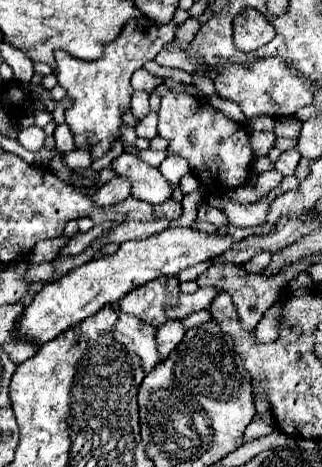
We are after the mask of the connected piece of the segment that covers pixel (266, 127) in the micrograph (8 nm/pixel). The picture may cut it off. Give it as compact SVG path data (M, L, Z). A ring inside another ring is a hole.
M256 116L256 118L250 118L248 120L248 126L254 132L272 132L274 130L274 124L276 122L270 116Z

